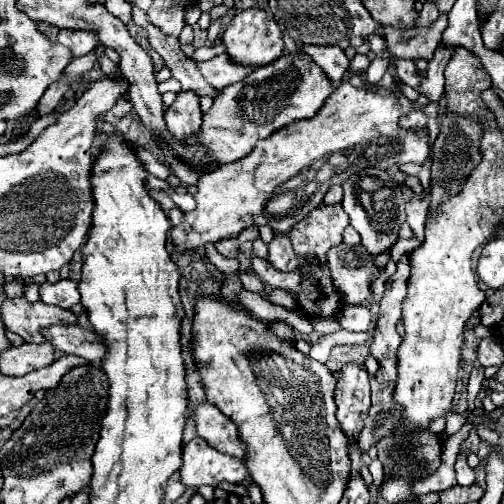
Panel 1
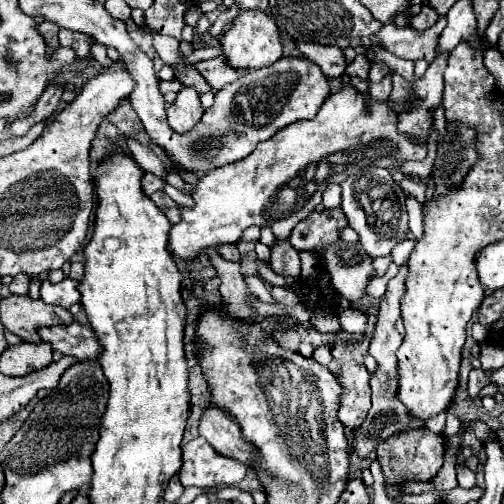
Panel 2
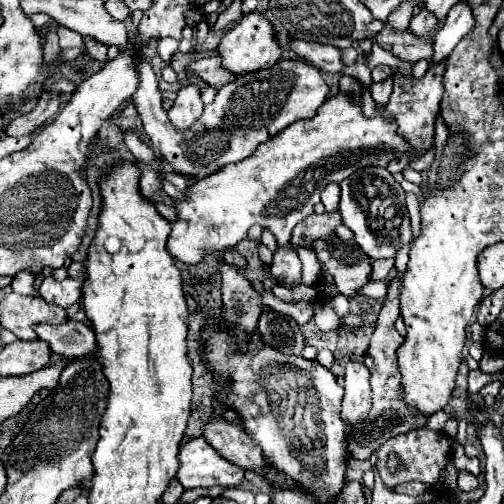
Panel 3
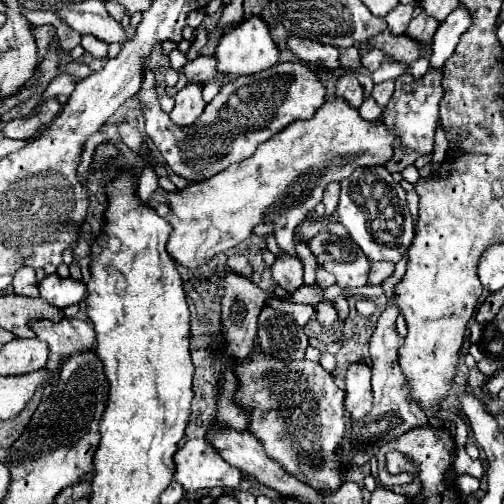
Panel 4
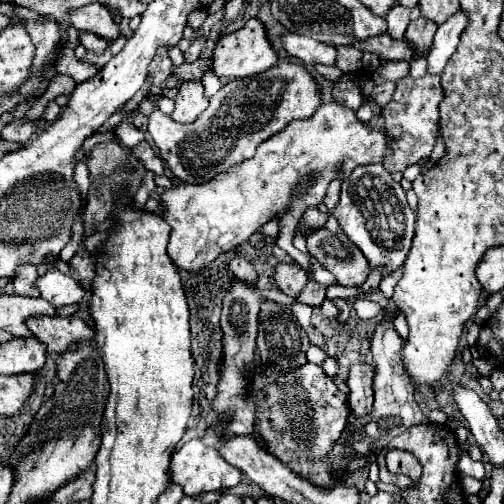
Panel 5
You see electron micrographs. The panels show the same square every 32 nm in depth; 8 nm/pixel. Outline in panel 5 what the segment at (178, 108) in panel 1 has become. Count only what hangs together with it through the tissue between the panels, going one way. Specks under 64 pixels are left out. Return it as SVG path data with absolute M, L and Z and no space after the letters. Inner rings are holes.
M182 82L176 94L176 108L172 112L172 120L180 124L190 124L208 108L208 100L204 96L202 82Z

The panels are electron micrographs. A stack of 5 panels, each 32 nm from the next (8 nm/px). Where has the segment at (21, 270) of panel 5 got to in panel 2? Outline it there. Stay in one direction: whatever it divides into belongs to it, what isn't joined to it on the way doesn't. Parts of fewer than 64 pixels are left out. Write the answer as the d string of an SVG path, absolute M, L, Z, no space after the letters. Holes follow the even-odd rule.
M18 274L18 276L14 276L14 280L8 284L8 288L10 288L10 292L14 292L14 294L28 294L30 282L32 282L32 276L28 276L28 274Z

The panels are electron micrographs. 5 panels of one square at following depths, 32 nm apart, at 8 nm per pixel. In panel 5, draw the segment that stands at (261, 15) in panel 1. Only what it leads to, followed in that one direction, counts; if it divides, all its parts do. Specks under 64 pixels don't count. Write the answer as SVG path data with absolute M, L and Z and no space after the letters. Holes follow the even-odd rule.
M250 18L240 30L226 34L224 38L218 40L218 44L214 48L214 56L212 56L212 70L222 82L230 82L230 80L238 80L238 78L266 72L276 62L278 62L278 56L266 38L264 26L256 18Z

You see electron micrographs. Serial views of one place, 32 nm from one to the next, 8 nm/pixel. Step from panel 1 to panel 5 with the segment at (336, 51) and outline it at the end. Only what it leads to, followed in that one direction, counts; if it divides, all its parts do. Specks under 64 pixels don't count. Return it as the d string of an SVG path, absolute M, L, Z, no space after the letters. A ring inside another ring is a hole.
M286 34L282 36L282 44L286 54L298 58L304 64L328 64L334 66L336 62L336 48L320 44L312 40L310 36L298 36L298 34Z

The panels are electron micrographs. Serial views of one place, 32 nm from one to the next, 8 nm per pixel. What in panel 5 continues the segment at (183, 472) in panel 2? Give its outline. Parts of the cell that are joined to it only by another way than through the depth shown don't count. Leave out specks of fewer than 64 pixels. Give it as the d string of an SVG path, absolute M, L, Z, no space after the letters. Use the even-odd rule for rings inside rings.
M200 438L186 442L180 450L172 454L168 476L170 476L170 482L178 484L186 496L198 496L198 494L212 492L212 490L226 490L226 488L236 486L242 480L242 472L234 468L232 464L228 464L220 456L218 450L208 448Z

